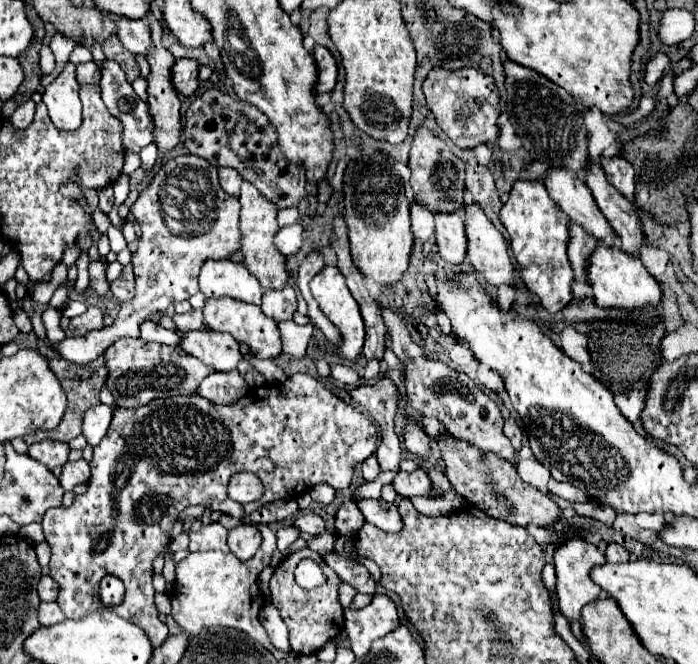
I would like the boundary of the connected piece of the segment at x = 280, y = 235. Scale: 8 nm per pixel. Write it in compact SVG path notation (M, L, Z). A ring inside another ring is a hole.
M295 223L295 225L289 225L289 227L279 229L277 235L275 235L275 247L285 257L295 255L299 251L299 247L301 247L301 241L303 241L301 233L303 233L303 225L301 223Z

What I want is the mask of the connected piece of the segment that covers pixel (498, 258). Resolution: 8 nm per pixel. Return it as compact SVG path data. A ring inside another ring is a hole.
M465 207L467 227L467 257L475 271L493 287L513 287L515 265L511 263L507 243L493 223L483 215L481 207Z

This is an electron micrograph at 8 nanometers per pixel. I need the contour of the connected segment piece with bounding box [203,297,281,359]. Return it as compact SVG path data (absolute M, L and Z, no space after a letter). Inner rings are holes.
M207 297L203 315L205 315L205 323L211 331L231 333L239 343L249 345L249 349L253 351L253 355L257 359L273 359L281 353L281 339L277 335L277 323L273 319L265 317L257 305L239 303L235 299L225 299L225 297L221 297L221 299Z

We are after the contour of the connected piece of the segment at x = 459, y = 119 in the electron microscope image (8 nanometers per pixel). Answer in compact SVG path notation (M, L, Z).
M433 67L423 83L423 93L427 97L427 107L437 119L437 125L449 135L449 139L461 147L471 149L479 143L495 143L499 135L497 117L499 109L499 91L491 75L467 67L461 69L461 77L457 71L445 71L443 67Z

